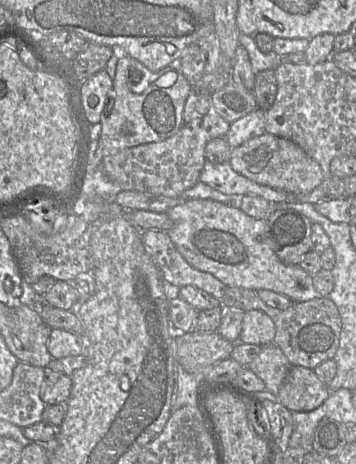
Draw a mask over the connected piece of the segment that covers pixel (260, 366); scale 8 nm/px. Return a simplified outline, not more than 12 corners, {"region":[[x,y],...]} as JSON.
{"region":[[274,344],[247,366],[277,395],[291,364]]}

